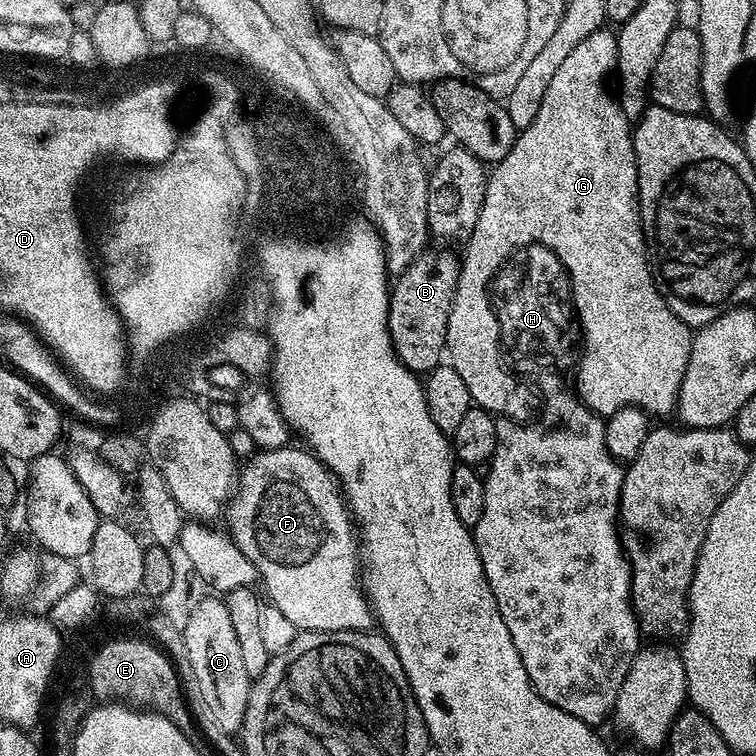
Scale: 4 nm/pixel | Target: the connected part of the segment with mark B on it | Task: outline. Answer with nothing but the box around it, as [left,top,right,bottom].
[388,252,461,374]

